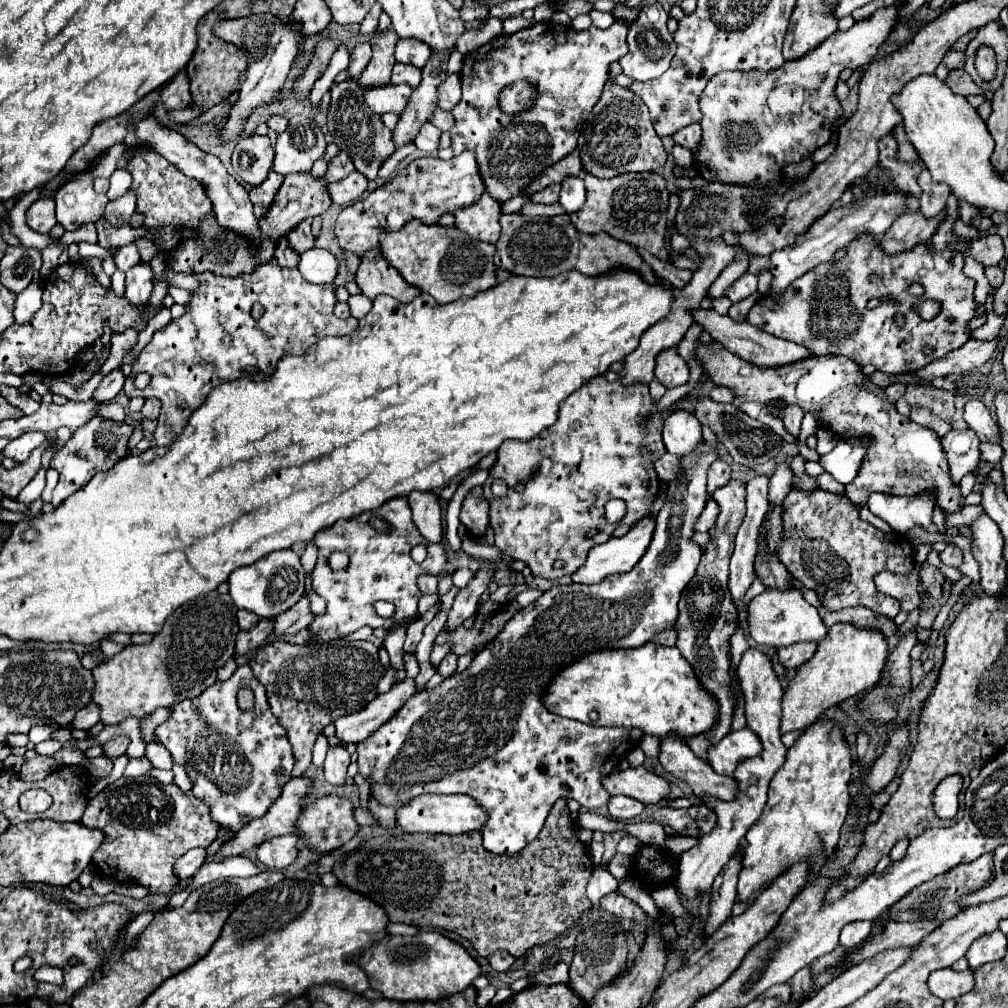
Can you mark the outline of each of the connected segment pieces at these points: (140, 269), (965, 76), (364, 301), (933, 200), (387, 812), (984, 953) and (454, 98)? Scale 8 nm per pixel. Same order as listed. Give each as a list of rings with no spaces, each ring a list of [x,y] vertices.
[[[139,261],[131,271],[127,271],[127,281],[125,281],[125,297],[133,305],[145,305],[149,301],[151,289],[153,289],[153,271],[149,263]]]
[[[955,69],[949,73],[949,77],[945,79],[945,83],[951,87],[953,93],[957,95],[975,95],[975,93],[981,93],[981,89],[973,83],[973,79],[969,77],[969,73],[965,73],[963,69]]]
[[[361,293],[359,295],[351,295],[347,303],[351,307],[351,317],[355,317],[355,319],[361,319],[371,309],[371,301]]]
[[[927,169],[921,171],[917,183],[921,187],[921,197],[919,197],[921,213],[925,217],[935,217],[939,211],[945,209],[945,203],[947,203],[947,197],[949,197],[951,189],[945,183],[935,183],[931,179],[931,175],[927,173]]]
[[[369,795],[369,811],[379,819],[379,825],[385,827],[385,829],[393,829],[397,825],[395,821],[395,809],[393,807],[387,807],[387,805],[381,805],[379,801],[375,801],[375,797]]]
[[[995,931],[975,941],[965,957],[971,969],[975,969],[987,961],[1001,961],[1005,957],[1005,951],[1007,951],[1007,937],[1001,931]]]
[[[449,75],[447,81],[439,87],[439,103],[441,109],[453,109],[461,101],[461,79],[459,75]]]

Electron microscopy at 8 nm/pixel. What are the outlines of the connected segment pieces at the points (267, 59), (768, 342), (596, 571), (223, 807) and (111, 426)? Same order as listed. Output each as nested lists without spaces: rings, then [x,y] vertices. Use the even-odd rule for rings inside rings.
[[[265,13],[265,15],[243,17],[243,19],[217,21],[213,25],[213,35],[219,37],[221,41],[227,41],[227,43],[233,43],[233,45],[241,47],[247,53],[249,67],[259,69],[259,71],[247,71],[247,81],[239,89],[239,101],[231,109],[227,125],[219,131],[219,139],[223,143],[229,143],[229,141],[235,141],[243,133],[243,125],[245,125],[245,121],[247,121],[247,117],[251,115],[253,109],[263,107],[263,105],[273,105],[273,103],[279,101],[279,93],[285,85],[285,79],[287,79],[289,69],[291,69],[293,57],[297,55],[299,27],[289,25],[289,23],[281,25],[273,15]]]
[[[693,309],[693,321],[701,325],[725,349],[729,349],[737,357],[743,357],[745,361],[751,361],[753,365],[787,365],[791,361],[801,361],[803,357],[811,355],[801,345],[795,345],[785,339],[777,339],[747,321],[733,321],[729,315],[719,315],[713,309]]]
[[[645,517],[639,523],[635,523],[635,527],[627,535],[611,537],[607,543],[595,545],[589,551],[589,557],[583,563],[583,567],[579,567],[579,571],[571,575],[573,583],[593,585],[613,573],[631,571],[649,547],[653,529],[655,521],[651,517]]]
[[[239,665],[237,671],[227,681],[215,681],[199,697],[173,705],[169,719],[155,729],[155,739],[171,753],[175,763],[185,767],[193,783],[191,793],[207,801],[211,817],[215,817],[217,823],[233,831],[239,831],[247,821],[253,821],[257,817],[263,817],[263,813],[267,813],[271,803],[281,795],[283,785],[291,779],[289,773],[295,763],[285,727],[271,713],[265,687],[253,677],[249,665]],[[239,687],[251,687],[255,693],[255,705],[249,711],[243,711],[237,705]]]
[[[93,417],[83,427],[79,427],[73,433],[73,437],[61,447],[61,451],[53,457],[51,467],[59,473],[59,483],[53,491],[51,503],[55,507],[59,507],[61,501],[65,501],[69,495],[79,491],[81,487],[85,487],[93,475],[97,475],[101,471],[109,471],[115,463],[119,463],[127,455],[127,441],[129,441],[131,433],[133,433],[131,425],[115,423],[109,419],[97,419],[97,417]]]

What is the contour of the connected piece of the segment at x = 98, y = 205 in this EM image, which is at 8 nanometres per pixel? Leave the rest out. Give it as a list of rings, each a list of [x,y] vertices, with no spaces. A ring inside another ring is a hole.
[[[81,173],[69,179],[57,193],[57,221],[65,227],[65,231],[75,231],[85,223],[95,223],[103,217],[107,195],[99,195],[93,191],[93,175]]]

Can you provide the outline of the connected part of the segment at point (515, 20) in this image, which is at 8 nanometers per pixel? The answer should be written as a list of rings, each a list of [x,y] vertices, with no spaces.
[[[522,15],[513,16],[503,19],[503,34],[512,35],[517,31],[530,27],[532,21],[530,19],[525,19]]]

